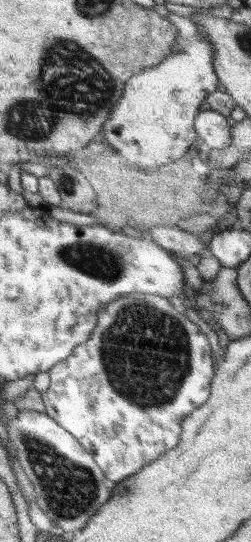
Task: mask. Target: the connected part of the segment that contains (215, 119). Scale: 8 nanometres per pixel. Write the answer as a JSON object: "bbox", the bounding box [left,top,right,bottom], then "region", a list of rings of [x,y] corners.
{"bbox":[194,110,231,150],"region":[[[215,110],[199,111],[194,125],[205,150],[221,149],[230,144],[231,125],[223,114]]]}

